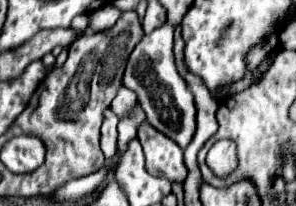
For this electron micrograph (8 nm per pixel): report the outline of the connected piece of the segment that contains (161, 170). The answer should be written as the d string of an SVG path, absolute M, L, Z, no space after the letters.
M149 122L139 124L137 138L145 152L145 170L151 176L167 178L171 182L183 182L187 178L183 150L173 140L155 130Z

